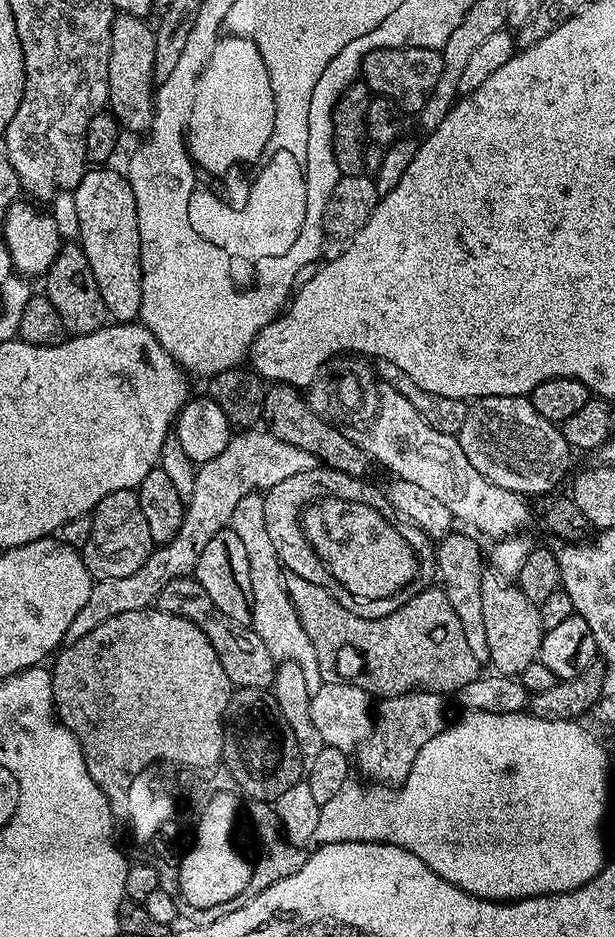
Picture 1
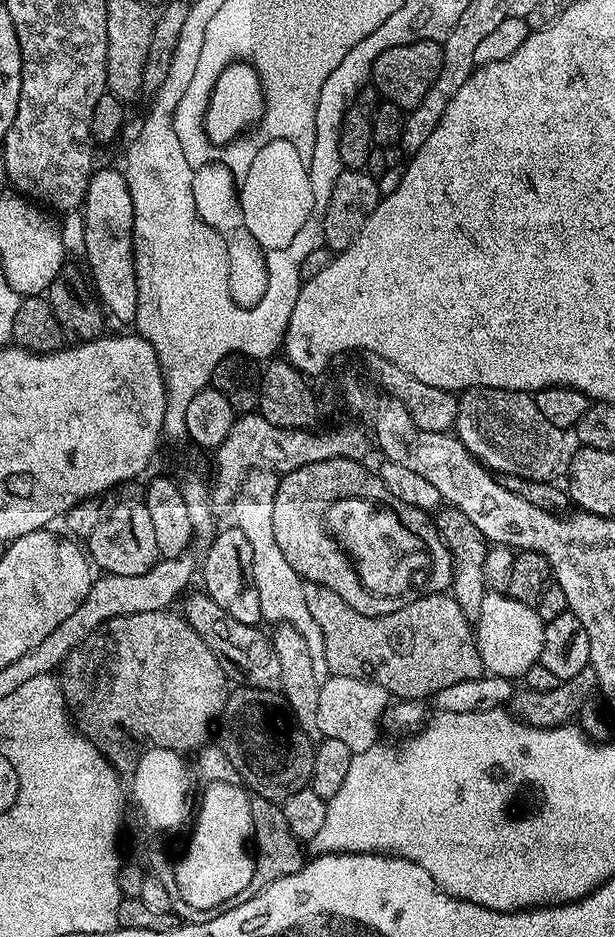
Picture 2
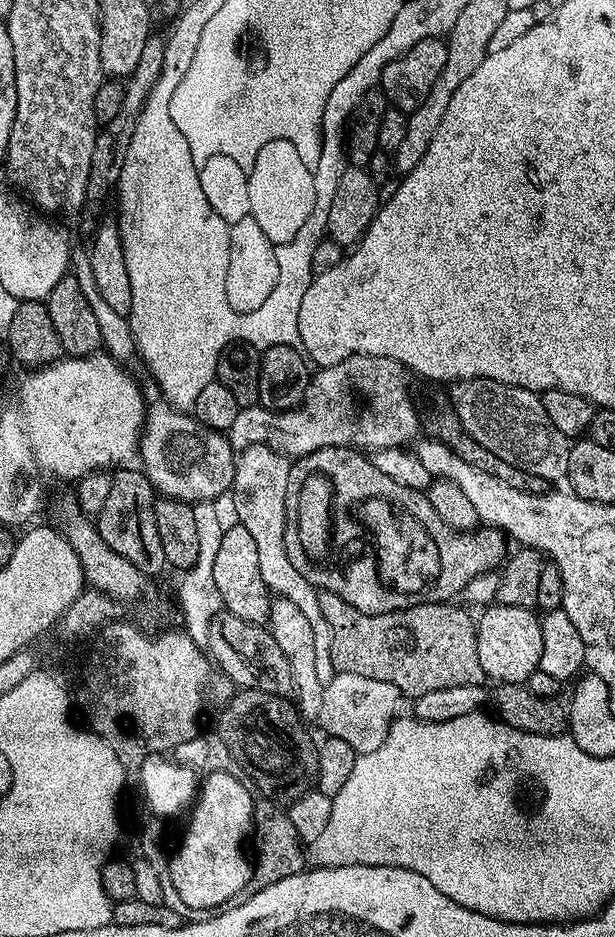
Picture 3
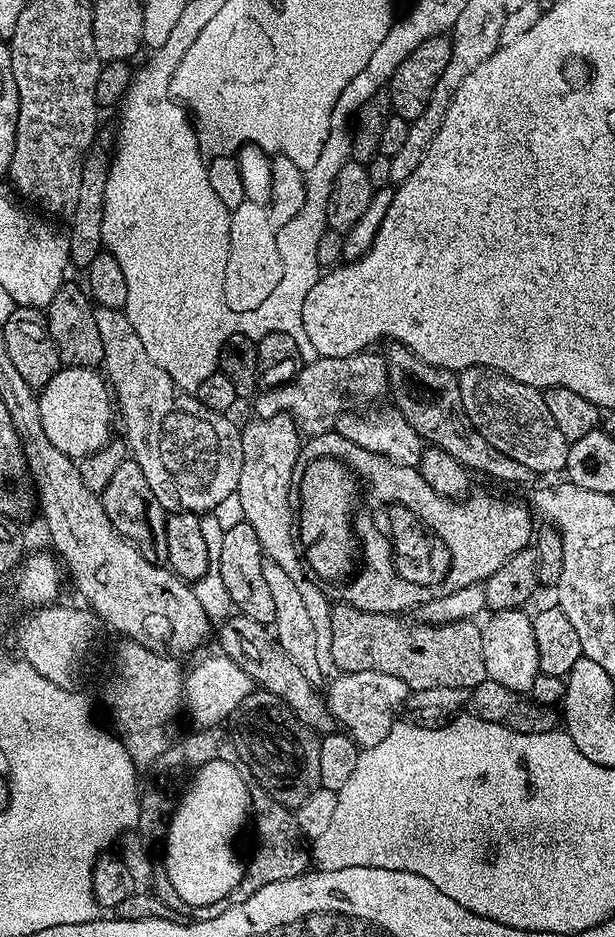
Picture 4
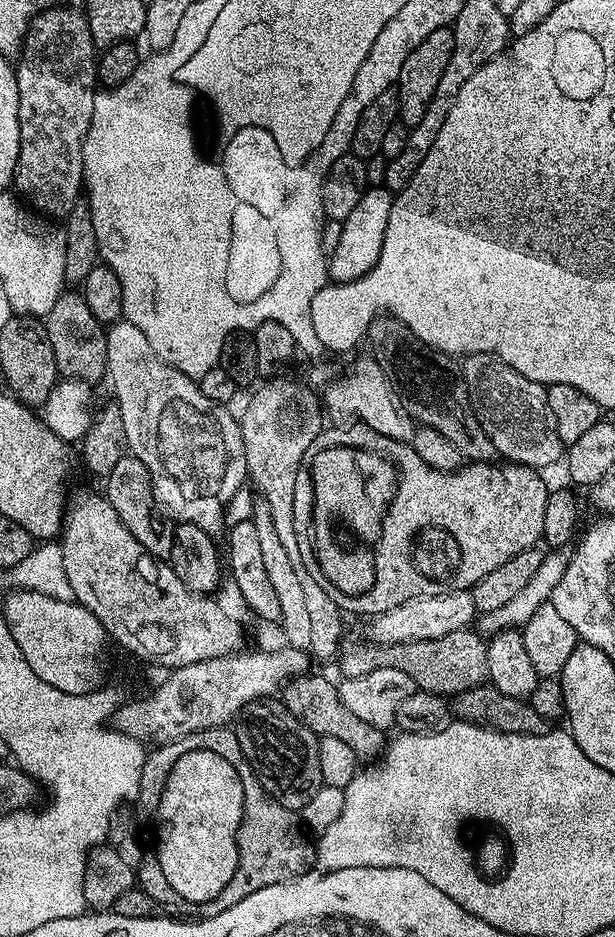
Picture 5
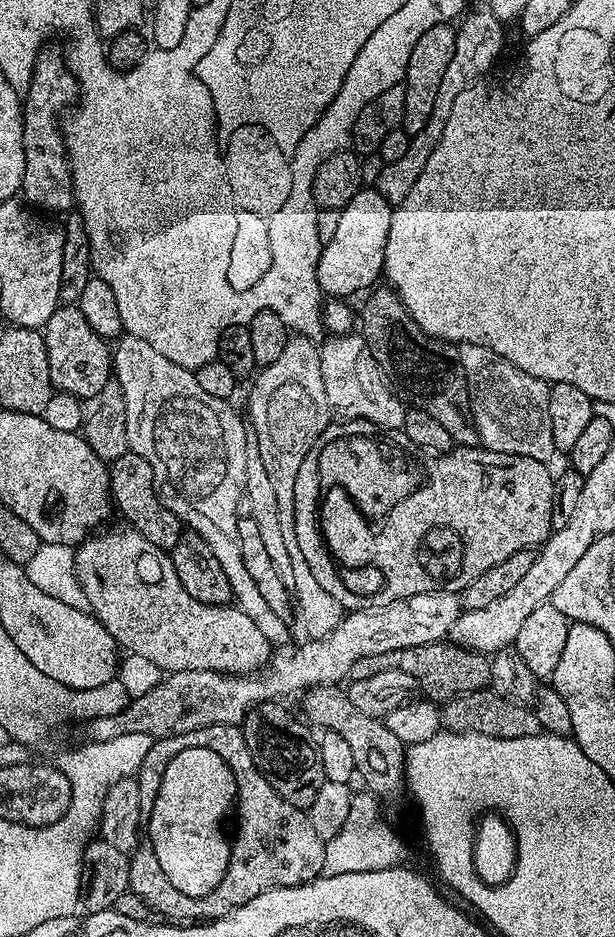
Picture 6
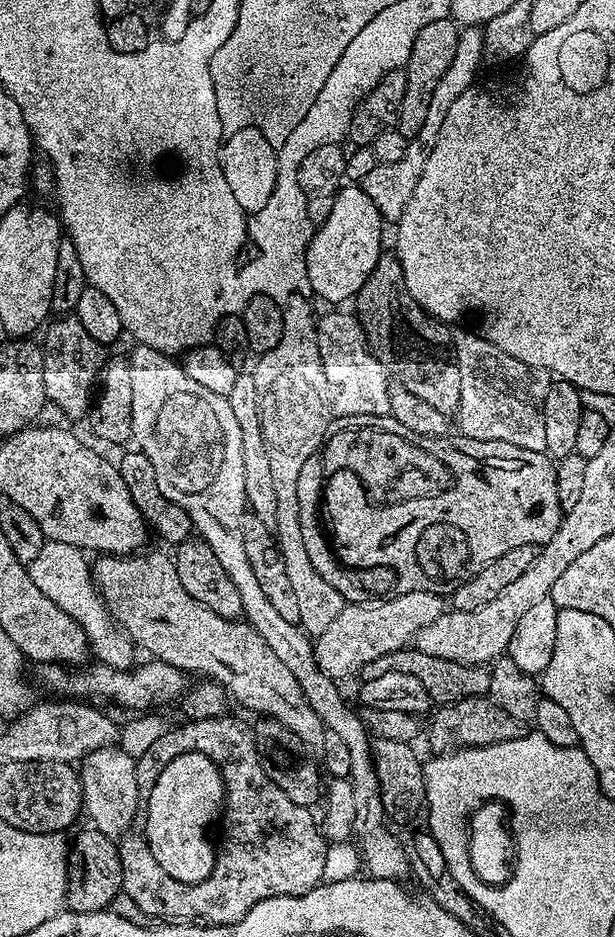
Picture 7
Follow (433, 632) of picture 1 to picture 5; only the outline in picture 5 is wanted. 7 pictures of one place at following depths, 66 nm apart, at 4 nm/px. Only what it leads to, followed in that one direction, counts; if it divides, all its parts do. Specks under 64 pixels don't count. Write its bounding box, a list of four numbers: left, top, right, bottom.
[339,627,488,698]

